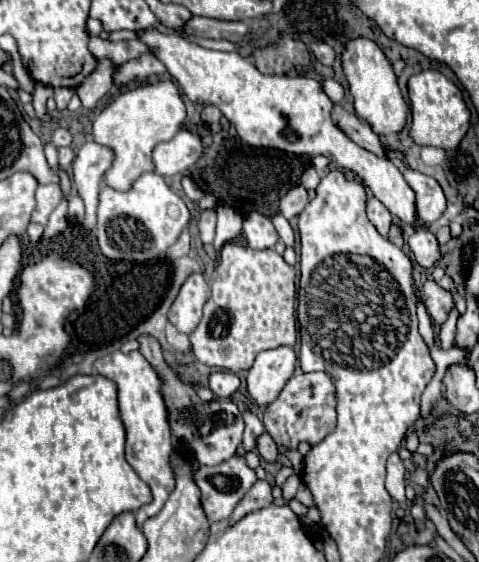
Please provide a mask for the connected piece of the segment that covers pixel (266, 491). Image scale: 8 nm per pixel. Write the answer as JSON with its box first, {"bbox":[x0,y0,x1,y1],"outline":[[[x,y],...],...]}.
{"bbox":[229,480,273,526],"outline":[[[257,480],[253,484],[253,488],[245,494],[245,498],[241,500],[241,504],[237,504],[237,508],[233,510],[231,518],[229,518],[229,526],[233,526],[235,522],[239,522],[245,514],[253,512],[253,510],[259,510],[259,508],[265,508],[273,502],[273,496],[271,496],[271,486],[267,480]]]}

